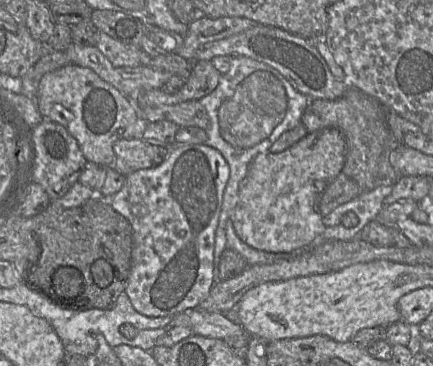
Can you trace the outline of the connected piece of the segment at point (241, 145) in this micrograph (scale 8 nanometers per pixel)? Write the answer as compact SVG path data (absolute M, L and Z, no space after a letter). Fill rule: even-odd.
M233 56L229 70L225 74L221 74L217 87L199 101L207 111L210 119L209 126L205 129L207 133L205 144L218 150L230 168L230 175L224 190L222 209L215 233L214 275L216 283L220 256L227 248L226 223L229 218L232 220L232 212L238 202L239 187L248 173L250 164L258 154L269 152L269 148L280 135L301 124L302 115L308 107L310 99L298 92L276 69L250 57Z

